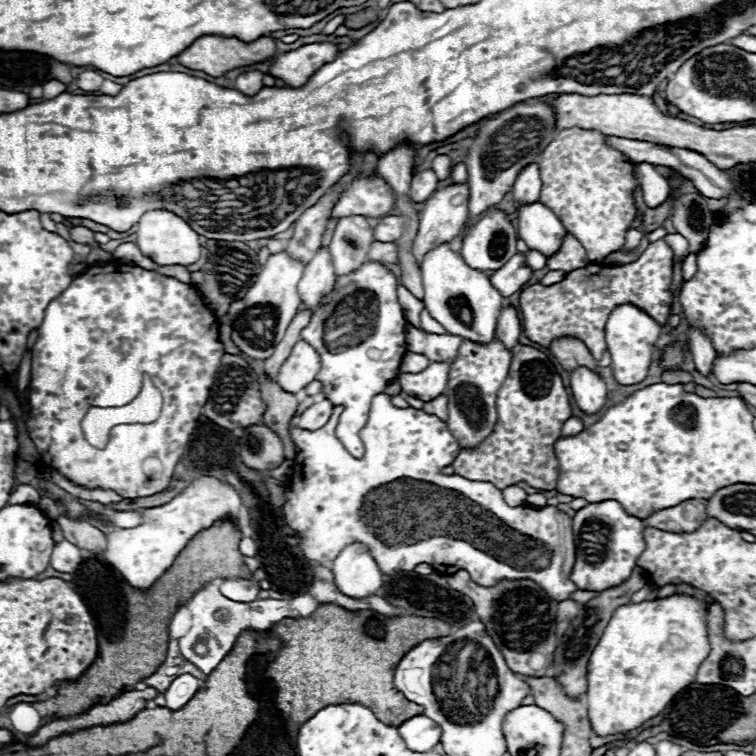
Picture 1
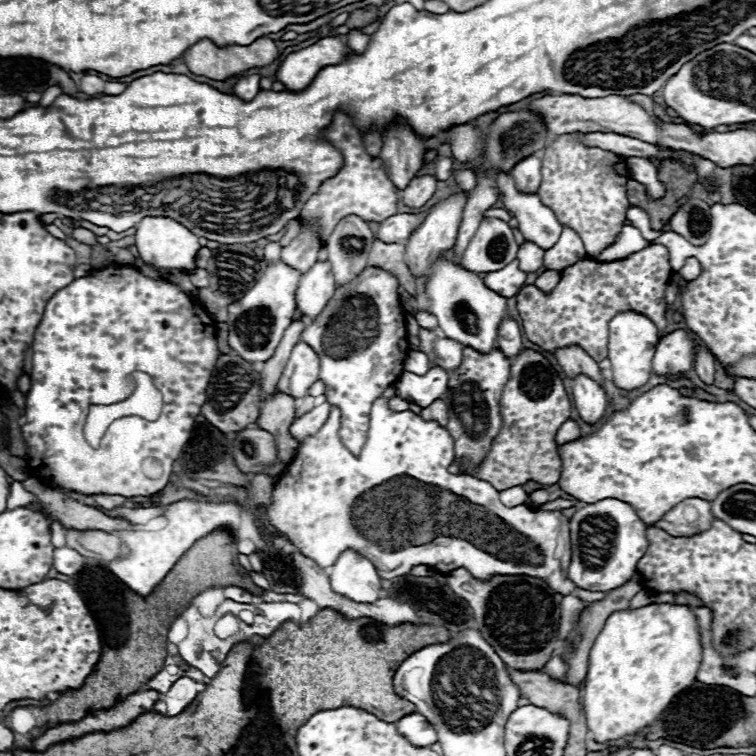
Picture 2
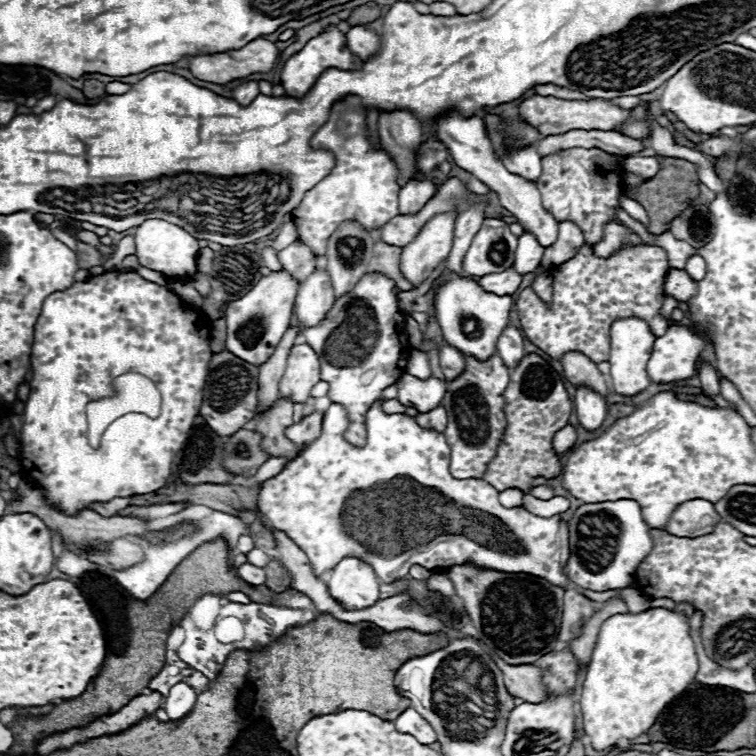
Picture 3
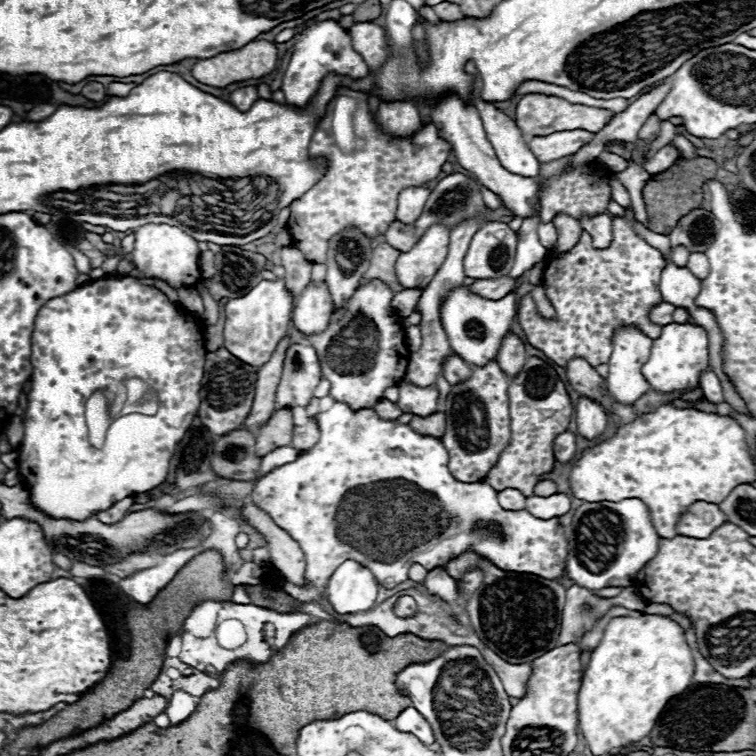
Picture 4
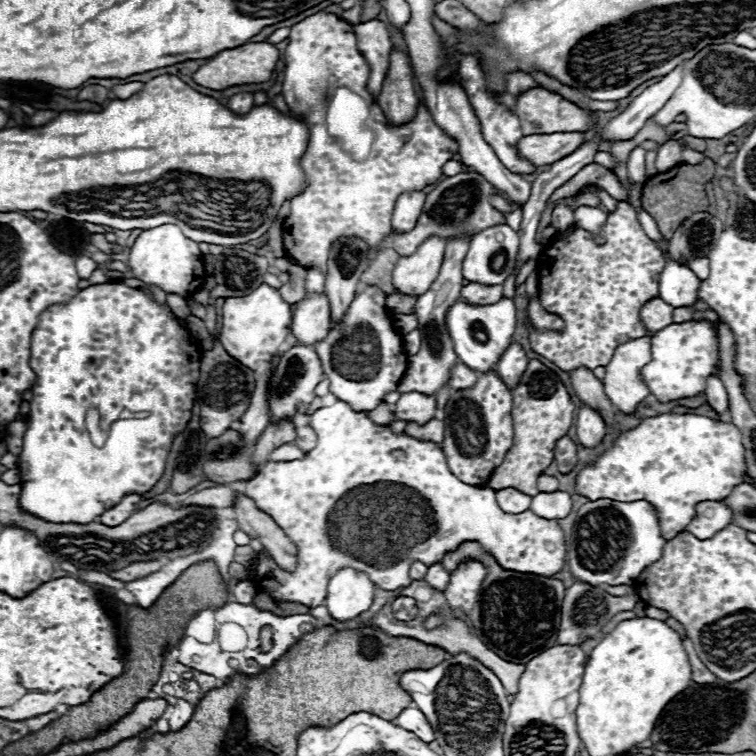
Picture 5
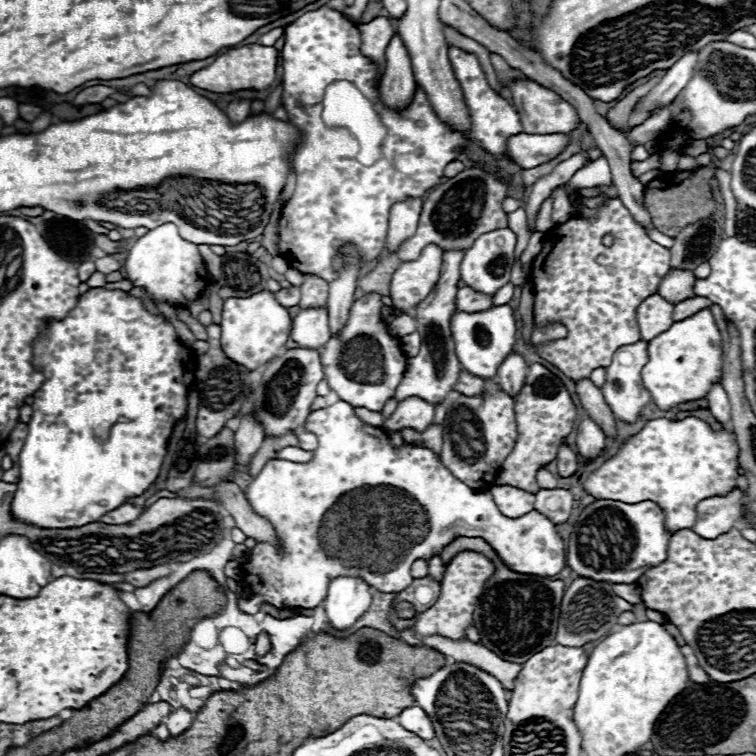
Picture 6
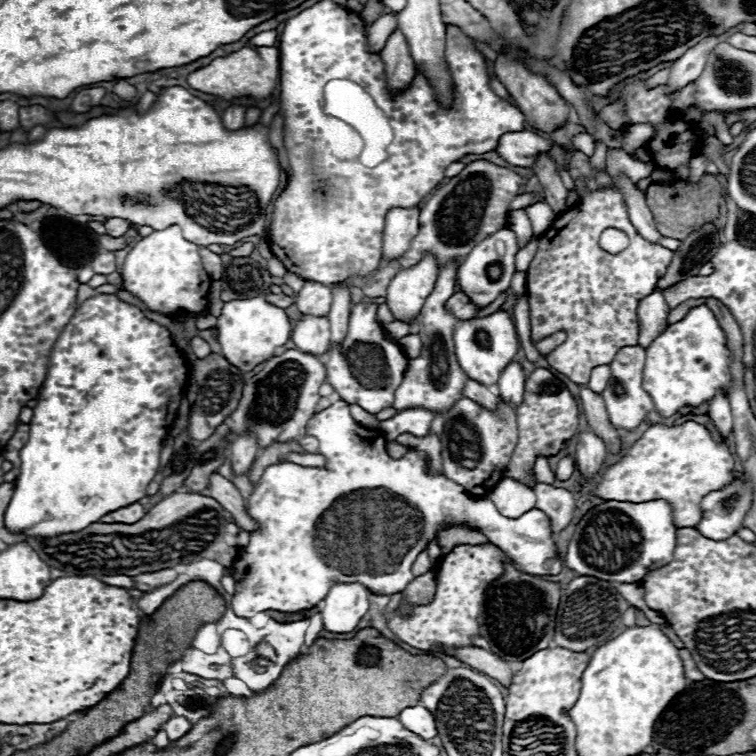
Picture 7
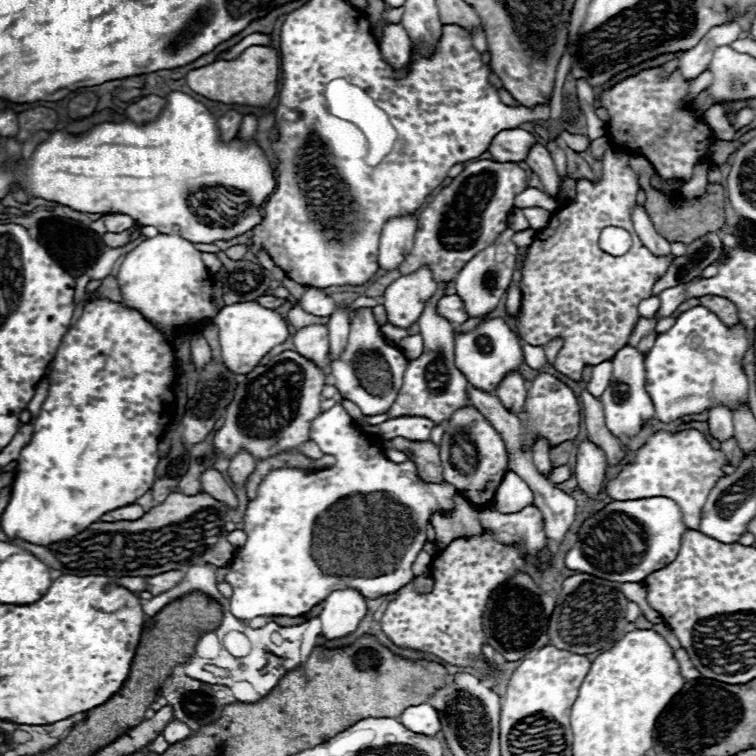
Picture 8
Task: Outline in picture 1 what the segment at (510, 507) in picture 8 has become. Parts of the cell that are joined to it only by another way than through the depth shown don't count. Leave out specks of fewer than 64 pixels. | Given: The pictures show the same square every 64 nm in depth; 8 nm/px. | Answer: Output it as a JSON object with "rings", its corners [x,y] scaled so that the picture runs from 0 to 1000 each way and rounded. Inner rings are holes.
{"rings":[[[672,643],[672,646],[664,648],[664,653],[667,653],[667,661],[669,661],[672,669],[690,669],[690,667],[696,667],[696,656],[698,656],[685,643]]]}

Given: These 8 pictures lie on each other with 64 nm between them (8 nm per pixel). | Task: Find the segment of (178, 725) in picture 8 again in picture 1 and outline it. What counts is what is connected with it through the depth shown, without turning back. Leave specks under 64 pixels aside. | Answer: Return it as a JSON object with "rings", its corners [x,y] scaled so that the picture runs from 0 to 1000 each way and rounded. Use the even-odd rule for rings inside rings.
{"rings":[[[238,892],[235,897],[230,897],[225,902],[225,907],[220,910],[217,921],[220,921],[220,934],[225,934],[225,939],[235,939],[241,937],[265,910],[267,910],[267,899],[262,899],[254,892]]]}

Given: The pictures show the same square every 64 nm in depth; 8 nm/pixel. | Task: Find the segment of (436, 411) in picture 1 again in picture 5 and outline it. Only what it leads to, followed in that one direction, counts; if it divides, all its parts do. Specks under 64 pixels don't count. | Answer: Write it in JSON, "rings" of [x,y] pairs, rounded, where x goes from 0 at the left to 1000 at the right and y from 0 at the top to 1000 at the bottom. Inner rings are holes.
{"rings":[[[566,556],[563,561],[550,561],[550,558],[540,558],[537,561],[537,574],[548,574],[548,579],[563,579],[571,585],[585,585],[587,579],[587,558],[585,556]]]}

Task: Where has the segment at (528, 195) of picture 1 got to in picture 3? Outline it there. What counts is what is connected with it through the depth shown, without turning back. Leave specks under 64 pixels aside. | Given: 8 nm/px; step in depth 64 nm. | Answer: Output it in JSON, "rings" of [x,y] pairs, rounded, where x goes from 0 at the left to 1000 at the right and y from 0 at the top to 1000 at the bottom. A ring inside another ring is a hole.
{"rings":[[[706,196],[685,198],[685,201],[677,201],[677,204],[664,209],[669,225],[675,225],[677,230],[685,230],[693,238],[701,238],[701,241],[709,241],[714,235],[714,225],[717,225],[714,212],[717,209]]]}

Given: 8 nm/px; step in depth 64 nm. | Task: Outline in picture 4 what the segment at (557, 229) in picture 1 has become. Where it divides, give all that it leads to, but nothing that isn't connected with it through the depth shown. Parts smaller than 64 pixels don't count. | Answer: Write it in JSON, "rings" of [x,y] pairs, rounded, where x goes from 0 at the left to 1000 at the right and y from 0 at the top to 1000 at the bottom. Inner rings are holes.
{"rings":[[[587,127],[571,140],[571,161],[577,164],[582,183],[595,188],[598,204],[603,206],[603,214],[614,225],[624,228],[635,238],[635,243],[640,243],[646,251],[659,257],[664,270],[667,270],[667,275],[677,278],[677,283],[688,286],[688,288],[698,288],[704,283],[714,283],[709,235],[693,235],[693,233],[677,230],[661,217],[661,212],[653,204],[651,190],[643,183],[635,151],[632,151],[632,146],[627,140],[614,138],[606,127]],[[712,288],[712,317],[714,317],[714,323],[720,328],[733,325],[733,320],[735,320],[735,299],[730,294],[717,294]]]}

